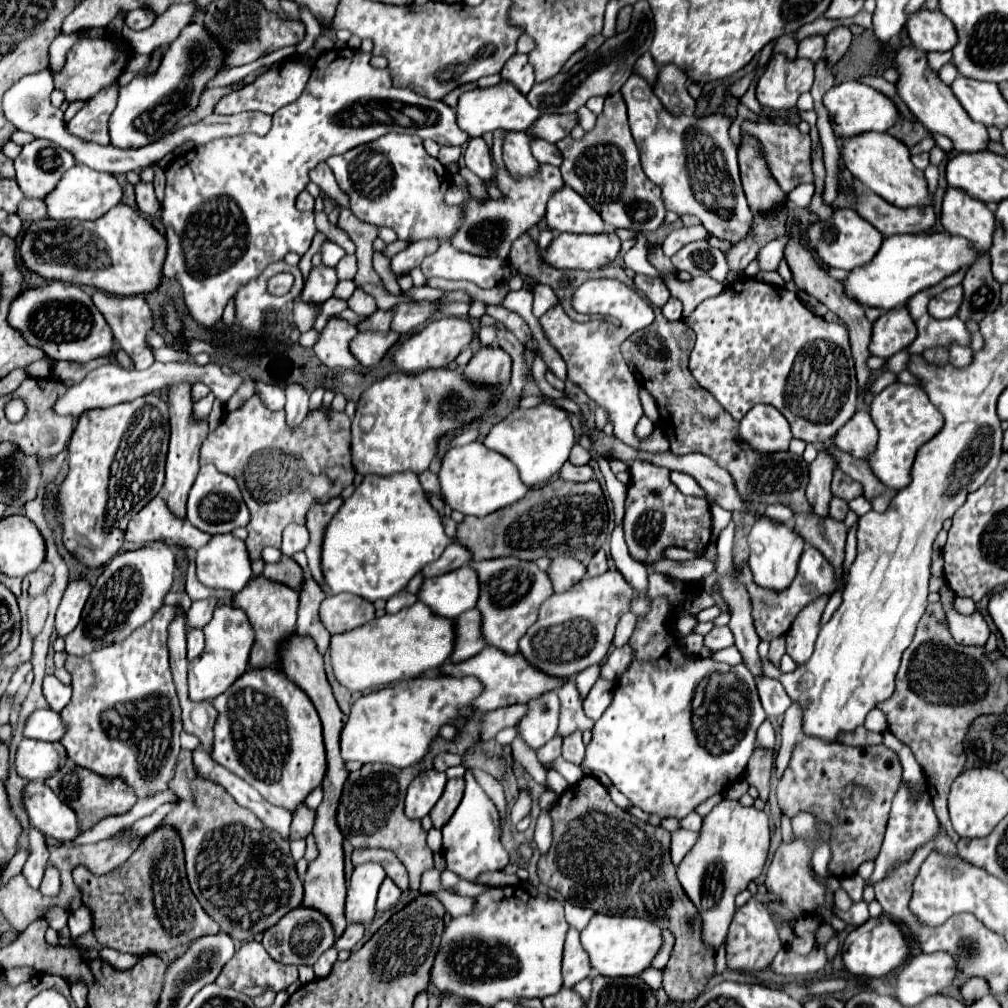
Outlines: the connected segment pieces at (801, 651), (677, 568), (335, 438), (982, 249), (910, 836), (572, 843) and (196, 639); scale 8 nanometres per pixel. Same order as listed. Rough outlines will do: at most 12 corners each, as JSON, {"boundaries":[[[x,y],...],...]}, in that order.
{"boundaries":[[[827,598],[811,602],[787,632],[797,666],[813,654]],[[704,558],[662,559],[651,567],[681,581],[702,579],[714,570]],[[257,396],[209,432],[199,464],[245,490],[247,552],[305,524],[311,482],[353,482],[351,420],[295,430]],[[947,188],[941,224],[963,236],[977,256],[993,246],[995,214]],[[901,784],[865,884],[875,886],[939,836],[929,794]],[[583,776],[549,814],[541,882],[565,902],[673,932],[663,990],[715,974],[671,834]],[[203,630],[187,632],[187,658],[203,652]]]}

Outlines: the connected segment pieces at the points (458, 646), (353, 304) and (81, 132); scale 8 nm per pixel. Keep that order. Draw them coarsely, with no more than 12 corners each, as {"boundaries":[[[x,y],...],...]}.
{"boundaries":[[[479,610],[457,616],[455,646],[449,662],[457,664],[481,652]],[[361,288],[347,300],[359,316],[371,316],[377,310],[375,300]],[[119,80],[101,88],[67,122],[67,130],[109,144],[109,116]]]}

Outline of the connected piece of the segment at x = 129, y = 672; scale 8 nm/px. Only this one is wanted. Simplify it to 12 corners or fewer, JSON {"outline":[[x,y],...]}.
{"outline":[[175,606],[67,656],[67,758],[167,790],[181,750]]}

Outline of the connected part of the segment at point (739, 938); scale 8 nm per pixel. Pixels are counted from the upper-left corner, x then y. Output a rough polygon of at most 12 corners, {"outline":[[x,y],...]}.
{"outline":[[763,902],[737,908],[727,966],[763,970],[783,944]]}

